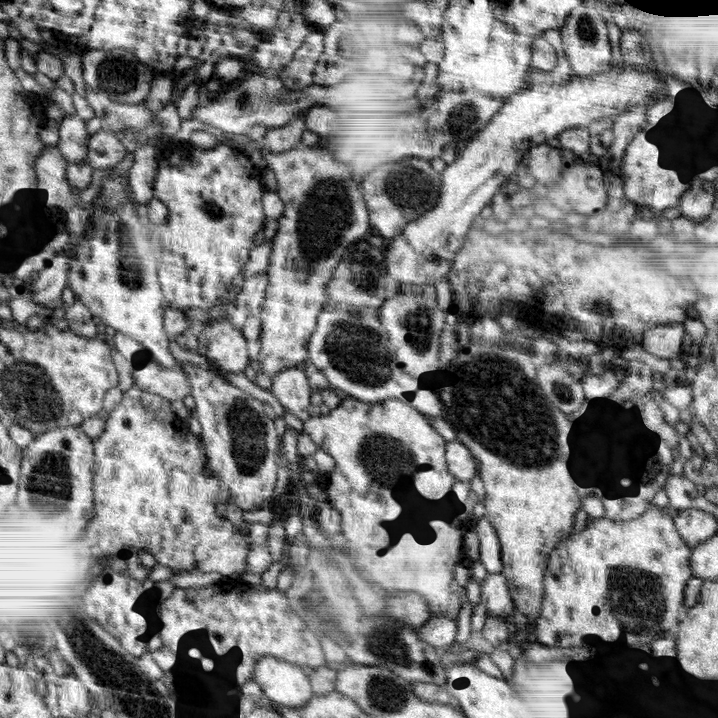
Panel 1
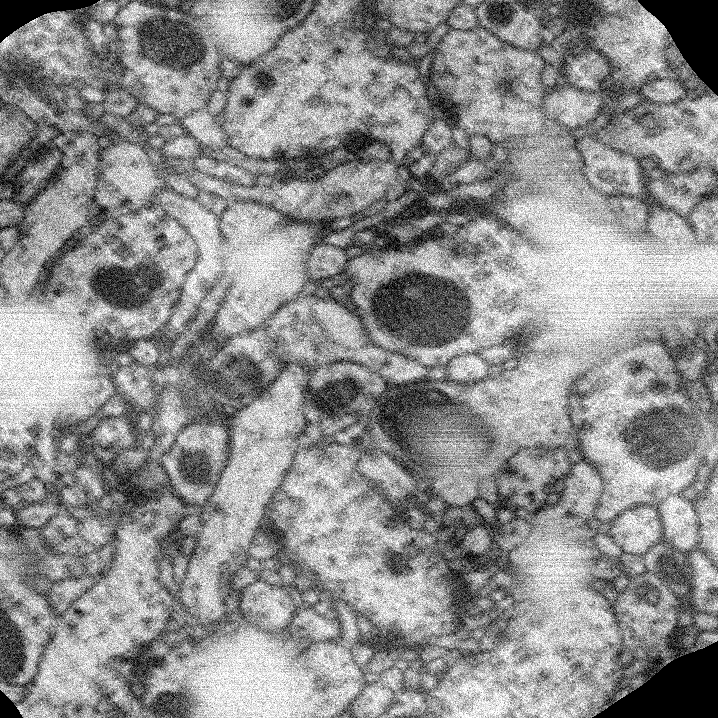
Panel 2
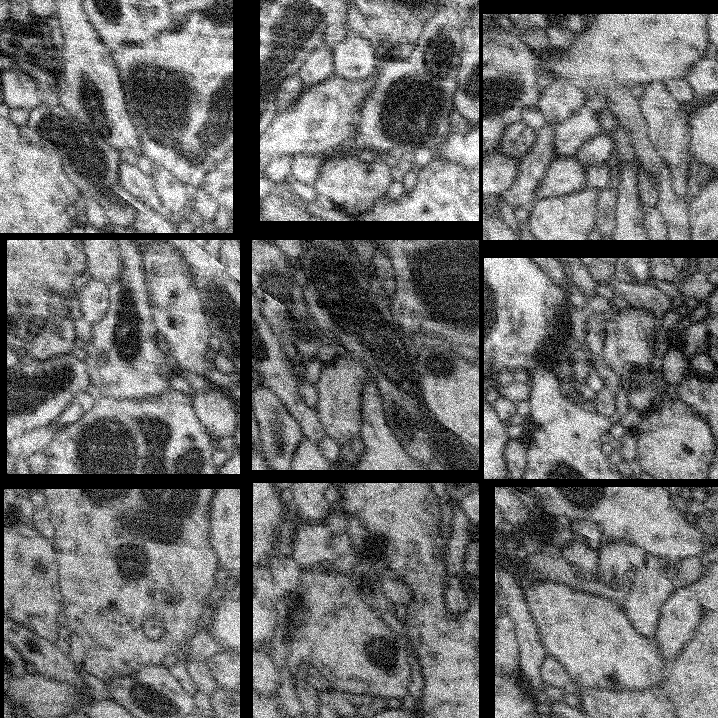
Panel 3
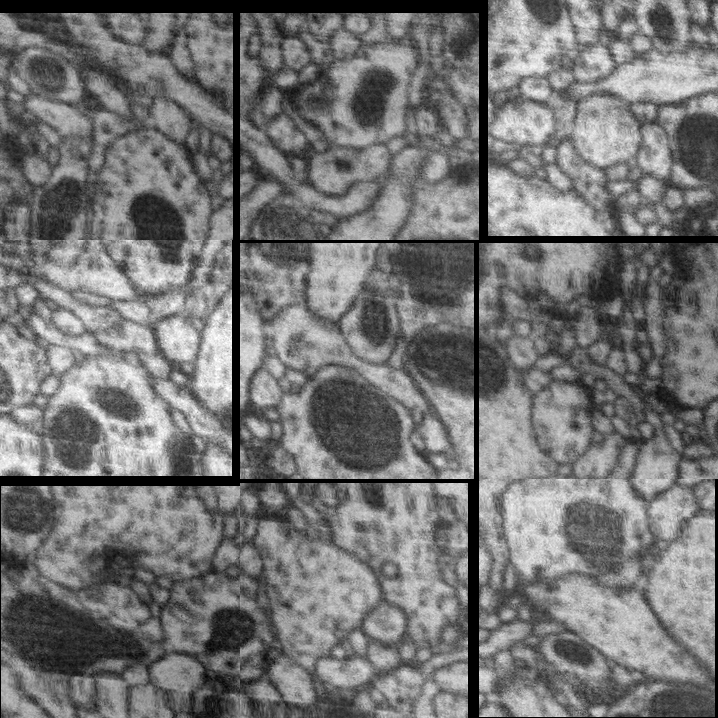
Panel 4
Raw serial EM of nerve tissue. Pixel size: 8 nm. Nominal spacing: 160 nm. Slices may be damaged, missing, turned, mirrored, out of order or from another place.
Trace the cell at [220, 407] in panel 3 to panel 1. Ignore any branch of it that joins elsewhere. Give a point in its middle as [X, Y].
[225, 347]

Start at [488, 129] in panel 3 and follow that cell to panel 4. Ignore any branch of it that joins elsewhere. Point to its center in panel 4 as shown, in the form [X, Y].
[523, 29]

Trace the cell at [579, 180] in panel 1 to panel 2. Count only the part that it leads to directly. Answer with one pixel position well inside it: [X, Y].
[307, 623]

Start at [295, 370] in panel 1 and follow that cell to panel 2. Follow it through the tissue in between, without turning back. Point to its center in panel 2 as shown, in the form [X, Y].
[324, 261]

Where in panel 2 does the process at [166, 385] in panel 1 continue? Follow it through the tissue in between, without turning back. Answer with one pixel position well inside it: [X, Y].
[201, 125]

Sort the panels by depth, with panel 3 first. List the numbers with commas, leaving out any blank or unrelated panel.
3, 4, 2, 1

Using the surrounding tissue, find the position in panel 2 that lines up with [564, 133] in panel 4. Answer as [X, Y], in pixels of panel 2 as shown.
[308, 636]

